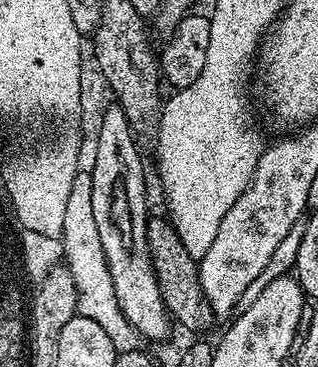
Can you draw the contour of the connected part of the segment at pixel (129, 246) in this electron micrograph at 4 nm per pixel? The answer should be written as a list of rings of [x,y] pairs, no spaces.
[[[116,103],[109,104],[100,128],[96,165],[90,171],[92,215],[96,218],[96,231],[100,231],[100,247],[104,247],[120,311],[145,340],[162,341],[170,333],[172,318],[161,301],[146,242],[146,169],[142,157],[143,150],[134,142],[124,111]]]

